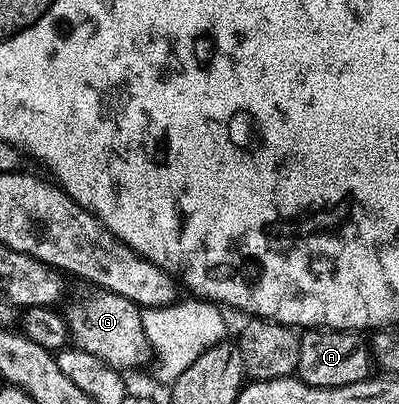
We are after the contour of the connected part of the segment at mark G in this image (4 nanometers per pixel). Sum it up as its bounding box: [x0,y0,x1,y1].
[66,291,146,371]

